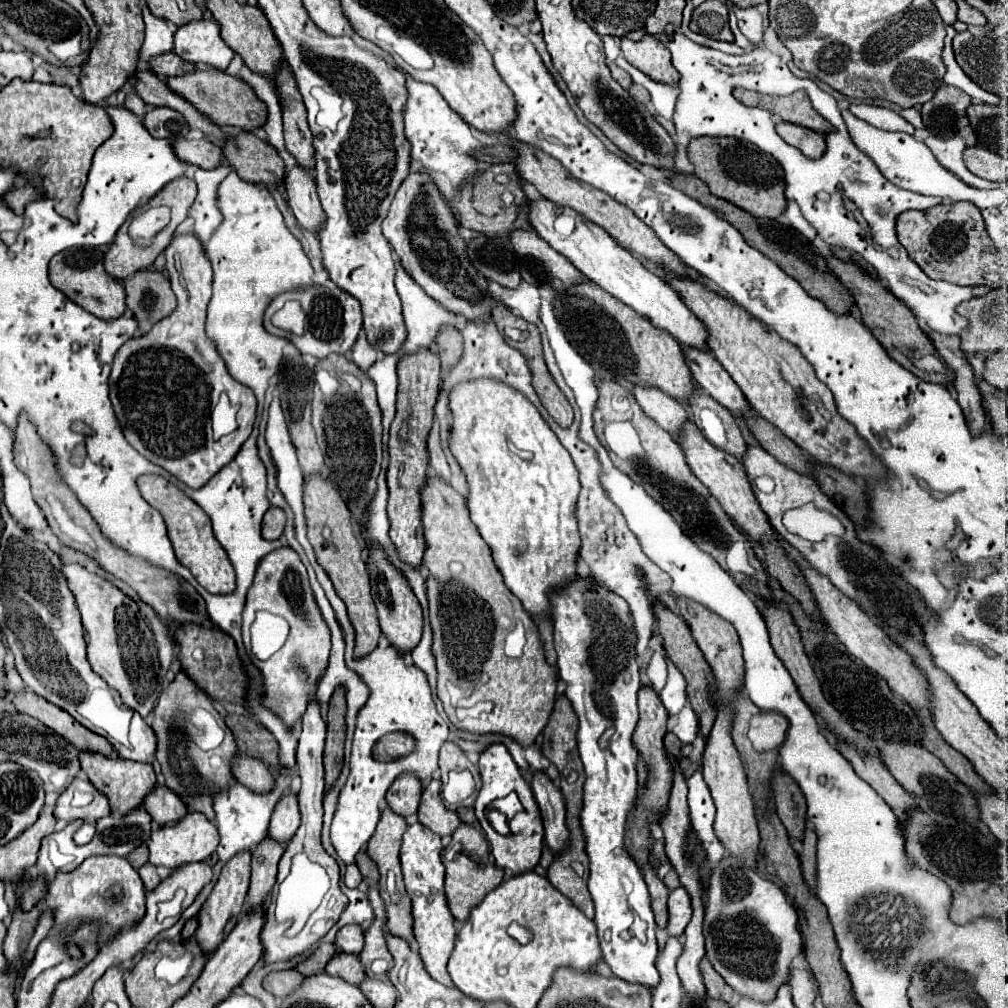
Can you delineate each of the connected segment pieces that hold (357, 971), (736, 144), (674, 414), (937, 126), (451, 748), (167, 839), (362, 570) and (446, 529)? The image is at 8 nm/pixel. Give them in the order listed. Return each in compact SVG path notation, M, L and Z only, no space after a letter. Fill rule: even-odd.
M337 952L325 966L325 972L331 976L339 976L349 984L361 982L365 978L365 968L361 966L359 956L355 954L345 954L345 952Z
M711 136L691 140L687 154L695 166L695 176L709 186L713 196L739 206L755 218L777 218L785 210L785 174L771 154L735 138Z
M635 384L633 396L637 404L645 410L645 414L649 414L663 430L667 430L673 438L679 436L681 424L687 418L687 410L681 402L677 402L675 398L671 398L669 394L655 386Z
M941 86L935 98L923 104L925 126L941 138L949 138L957 132L957 120L965 116L971 98L953 86Z
M453 742L443 744L441 756L439 756L439 768L443 778L445 778L445 768L469 768L471 772L477 772L477 768L465 758L465 754Z
M191 812L185 818L181 818L175 824L159 826L151 834L149 842L149 862L155 866L167 866L169 870L175 870L189 862L201 862L207 860L219 844L219 832L213 822L209 822L201 812Z
M311 474L309 478L305 478L303 494L305 494L303 496L303 506L305 506L309 542L315 548L319 564L329 574L337 594L343 598L343 602L347 606L349 620L351 620L351 624L355 628L355 658L363 658L365 654L371 654L377 648L381 630L379 630L379 622L377 622L375 602L371 598L369 574L367 574L363 558L361 558L361 546L359 546L359 542L353 536L349 508L345 506L343 498L337 494L337 490L333 490L333 486L321 474ZM323 524L329 524L331 534L333 534L333 542L327 542L321 536Z
M427 476L425 486L421 488L421 518L423 518L423 536L425 536L425 556L423 556L423 566L427 568L427 578L425 578L425 586L427 586L427 598L429 598L429 620L431 620L431 628L433 628L433 656L435 656L435 664L437 664L437 672L439 672L439 680L437 680L437 692L439 692L439 700L445 706L445 712L449 716L449 720L453 722L455 728L459 730L467 730L471 734L503 734L503 736L511 736L515 742L519 742L521 746L531 746L537 736L541 734L541 730L545 728L553 704L555 704L555 678L557 672L545 662L545 654L541 648L541 640L539 640L539 632L537 626L533 622L533 618L523 610L521 602L509 592L509 588L503 584L503 578L499 574L499 570L493 564L491 558L491 550L485 544L485 540L481 538L481 534L477 532L477 528L473 526L471 518L469 518L469 510L465 506L465 498L461 494L457 494L445 480L441 480L439 476ZM499 614L507 614L513 620L523 620L525 624L525 634L527 634L527 646L523 650L521 658L507 658L503 652L505 646L505 636L507 632L499 628L497 624L497 616ZM469 680L483 680L485 682L479 686L479 700L493 700L497 702L497 706L493 708L491 714L483 716L481 720L463 720L459 722L455 716L457 706L451 702L451 694L449 694L449 682L457 684L457 682L469 682Z

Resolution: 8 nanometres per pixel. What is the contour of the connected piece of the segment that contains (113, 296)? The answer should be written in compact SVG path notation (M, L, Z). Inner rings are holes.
M69 248L55 254L49 262L49 280L71 302L101 320L115 320L127 310L123 286L119 284L119 280L109 278L109 274L103 270L103 252L95 248Z

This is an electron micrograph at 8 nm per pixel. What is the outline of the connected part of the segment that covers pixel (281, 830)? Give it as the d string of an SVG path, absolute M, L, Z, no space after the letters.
M287 792L285 796L281 796L281 802L277 802L277 806L273 810L269 834L273 834L273 838L277 838L279 842L287 844L291 840L291 836L295 834L295 830L299 828L299 824L301 824L301 820L299 820L297 796L293 792Z

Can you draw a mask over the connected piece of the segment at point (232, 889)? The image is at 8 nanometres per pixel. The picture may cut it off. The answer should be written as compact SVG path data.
M241 852L235 854L235 858L231 858L223 870L221 876L217 880L217 884L213 886L209 898L205 900L203 908L199 910L197 918L199 918L199 928L195 932L195 940L201 944L201 948L205 948L209 954L225 940L225 936L233 930L233 926L237 924L237 920L243 914L243 904L245 904L245 896L249 890L249 876L251 876L251 852Z

